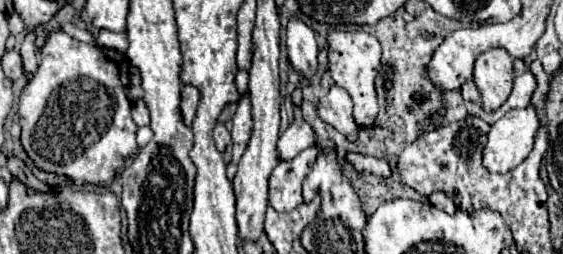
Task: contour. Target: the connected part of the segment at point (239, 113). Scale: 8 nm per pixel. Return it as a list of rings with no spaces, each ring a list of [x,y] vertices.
[[[244,96],[238,102],[238,110],[234,114],[234,126],[232,126],[232,164],[238,164],[238,160],[242,158],[250,134],[252,134],[252,110],[250,110],[250,100],[248,96]]]

